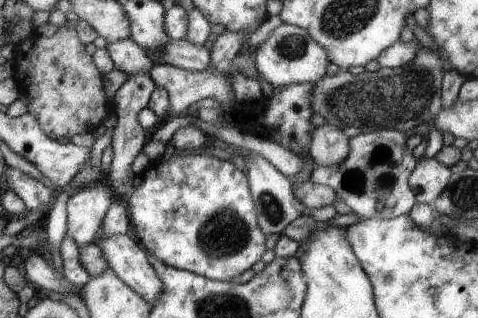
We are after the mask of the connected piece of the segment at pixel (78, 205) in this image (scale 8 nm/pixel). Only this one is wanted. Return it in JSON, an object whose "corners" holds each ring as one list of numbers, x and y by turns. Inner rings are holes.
{"corners":[[89,185,70,195,67,202,67,232,79,248,91,244,101,233,103,218,112,201,110,186]]}

